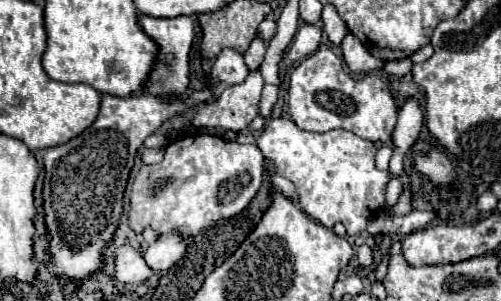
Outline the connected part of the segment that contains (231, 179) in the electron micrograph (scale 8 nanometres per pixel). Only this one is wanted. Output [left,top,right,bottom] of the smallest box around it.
[129,134,265,236]

